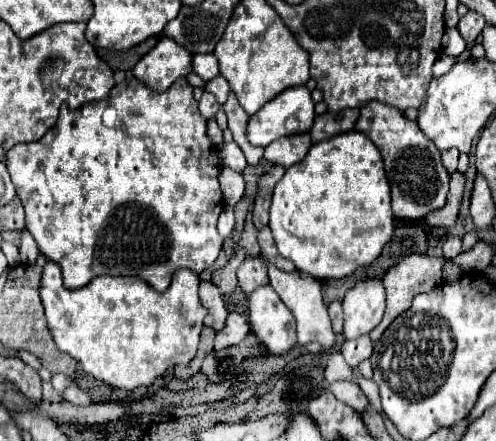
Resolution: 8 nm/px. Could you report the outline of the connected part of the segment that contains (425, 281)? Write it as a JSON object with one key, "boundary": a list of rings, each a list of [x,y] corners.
{"boundary":[[[410,254],[400,264],[396,264],[394,268],[390,268],[386,272],[386,276],[382,278],[384,288],[386,288],[386,312],[384,312],[382,322],[370,332],[370,338],[378,340],[382,336],[382,332],[390,326],[390,322],[412,306],[412,298],[416,294],[434,290],[440,284],[442,270],[444,270],[444,258],[432,258],[432,256],[422,256],[422,254]]]}

